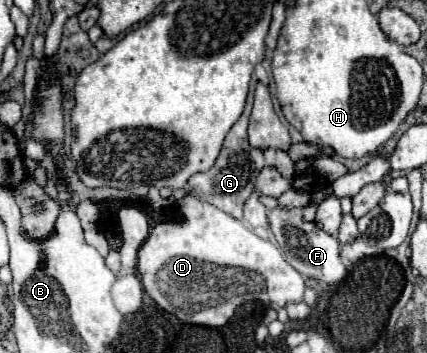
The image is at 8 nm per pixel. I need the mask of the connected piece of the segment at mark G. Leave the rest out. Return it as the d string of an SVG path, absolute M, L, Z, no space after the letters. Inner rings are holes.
M243 113L239 117L239 121L231 127L231 131L225 137L223 149L215 161L215 165L205 171L205 173L197 173L187 181L187 191L189 195L199 197L201 201L207 201L215 207L219 207L221 211L241 219L241 211L243 211L243 203L247 201L247 197L253 193L255 187L255 179L259 175L259 171L265 167L265 159L263 159L263 151L261 149L253 149L247 143L247 115Z

